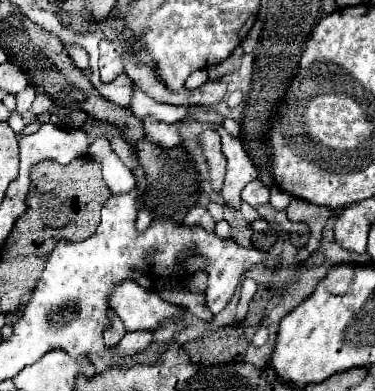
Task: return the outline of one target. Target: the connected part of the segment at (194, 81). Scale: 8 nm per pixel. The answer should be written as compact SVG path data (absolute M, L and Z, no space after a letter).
M197 69L197 71L193 71L193 73L187 77L185 87L187 87L187 89L197 89L197 87L201 87L205 81L207 81L207 71L205 71L205 69Z

